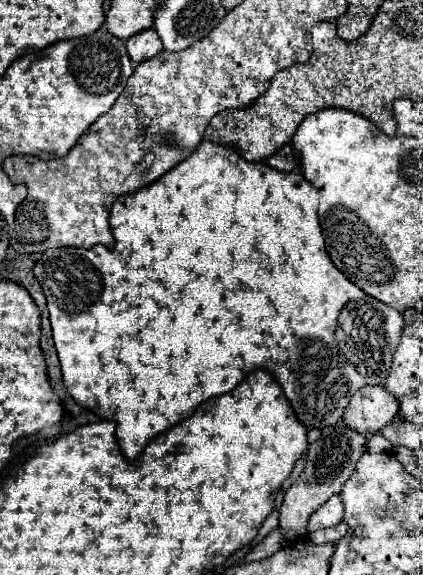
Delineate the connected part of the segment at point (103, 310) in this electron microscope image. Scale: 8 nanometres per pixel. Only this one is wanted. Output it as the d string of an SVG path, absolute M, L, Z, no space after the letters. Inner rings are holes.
M202 142L186 160L166 172L160 180L150 184L148 188L138 190L136 194L120 196L110 210L110 228L114 232L116 246L108 250L104 246L94 246L90 250L84 248L56 248L46 250L34 266L34 276L38 278L44 296L48 300L52 338L58 350L62 378L68 394L88 410L94 410L100 418L116 422L116 440L122 448L126 460L136 460L146 444L158 434L166 432L174 424L192 416L192 412L208 398L230 392L238 386L250 372L254 370L270 370L272 378L284 390L294 414L306 428L326 428L334 426L350 402L350 396L358 392L358 388L368 384L380 384L386 378L386 368L378 372L378 376L362 376L358 368L362 368L362 340L354 336L354 332L362 332L362 336L386 336L390 344L398 344L404 328L402 314L380 300L370 300L358 286L350 284L332 264L324 248L322 228L316 216L318 210L318 190L314 190L308 180L298 172L278 172L266 164L240 164L242 158L230 148L222 148L218 144Z

